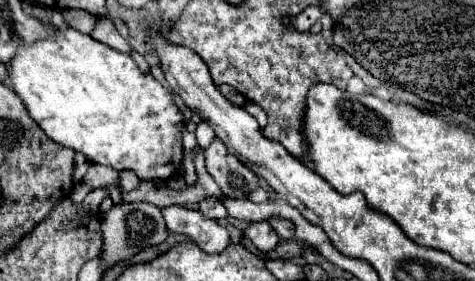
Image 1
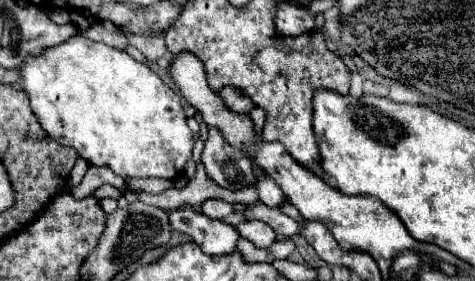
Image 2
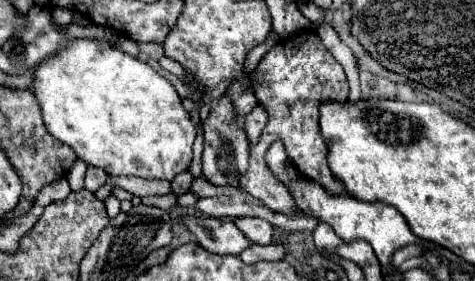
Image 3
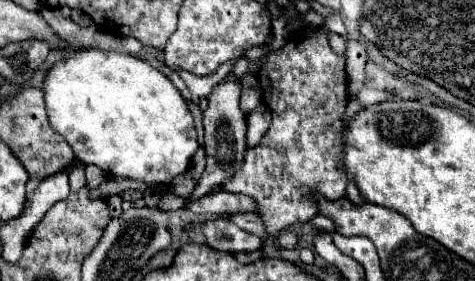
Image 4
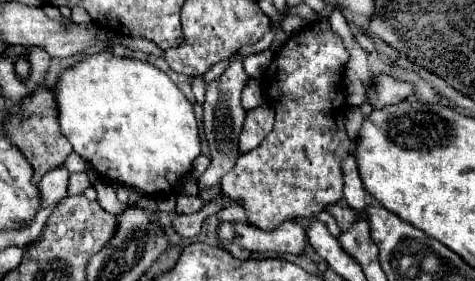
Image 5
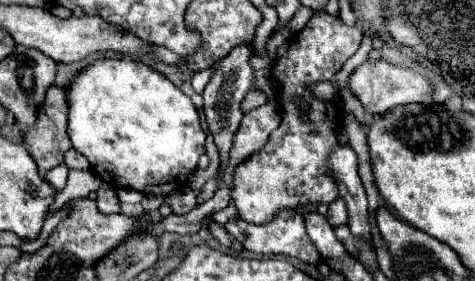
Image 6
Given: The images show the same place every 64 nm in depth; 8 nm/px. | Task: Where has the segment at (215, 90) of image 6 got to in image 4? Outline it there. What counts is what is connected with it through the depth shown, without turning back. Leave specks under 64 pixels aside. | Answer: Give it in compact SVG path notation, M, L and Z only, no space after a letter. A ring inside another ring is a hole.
M226 78L224 82L220 82L208 96L208 110L204 112L206 168L196 190L192 192L192 200L206 196L212 186L224 184L224 180L230 180L240 170L240 164L246 152L246 122L238 106L238 100L240 100L240 84L234 78Z

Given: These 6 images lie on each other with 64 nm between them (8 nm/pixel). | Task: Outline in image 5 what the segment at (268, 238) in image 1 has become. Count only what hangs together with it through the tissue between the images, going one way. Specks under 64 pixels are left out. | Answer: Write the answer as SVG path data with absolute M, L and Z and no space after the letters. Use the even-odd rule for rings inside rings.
M228 206L228 208L222 208L218 214L220 214L220 220L224 220L224 222L248 224L248 216L246 216L242 206Z

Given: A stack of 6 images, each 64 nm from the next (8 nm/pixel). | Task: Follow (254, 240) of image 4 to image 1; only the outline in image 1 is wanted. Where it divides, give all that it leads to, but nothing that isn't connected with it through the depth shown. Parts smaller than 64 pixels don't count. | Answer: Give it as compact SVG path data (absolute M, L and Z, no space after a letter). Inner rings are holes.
M166 206L160 210L170 232L188 236L208 254L218 254L230 244L228 230L198 210L188 210L184 206Z

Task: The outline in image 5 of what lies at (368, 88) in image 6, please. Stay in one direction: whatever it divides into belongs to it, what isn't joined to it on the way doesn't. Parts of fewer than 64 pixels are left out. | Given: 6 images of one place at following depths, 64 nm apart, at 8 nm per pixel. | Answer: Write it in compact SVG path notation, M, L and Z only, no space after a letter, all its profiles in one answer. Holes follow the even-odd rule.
M382 74L378 76L376 80L372 80L372 104L374 108L382 108L386 104L396 104L396 102L402 102L406 98L412 96L412 86L406 84L406 82L398 82L398 80L392 80L390 76Z

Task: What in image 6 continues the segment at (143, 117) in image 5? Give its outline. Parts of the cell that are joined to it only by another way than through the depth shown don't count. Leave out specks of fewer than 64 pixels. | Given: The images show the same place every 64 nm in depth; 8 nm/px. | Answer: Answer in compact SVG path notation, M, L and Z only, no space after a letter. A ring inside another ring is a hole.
M100 58L80 70L66 86L68 136L76 152L88 158L96 174L108 186L132 188L148 196L168 196L186 184L188 174L204 154L206 132L200 128L192 100L178 90L162 72L144 62L124 58Z

